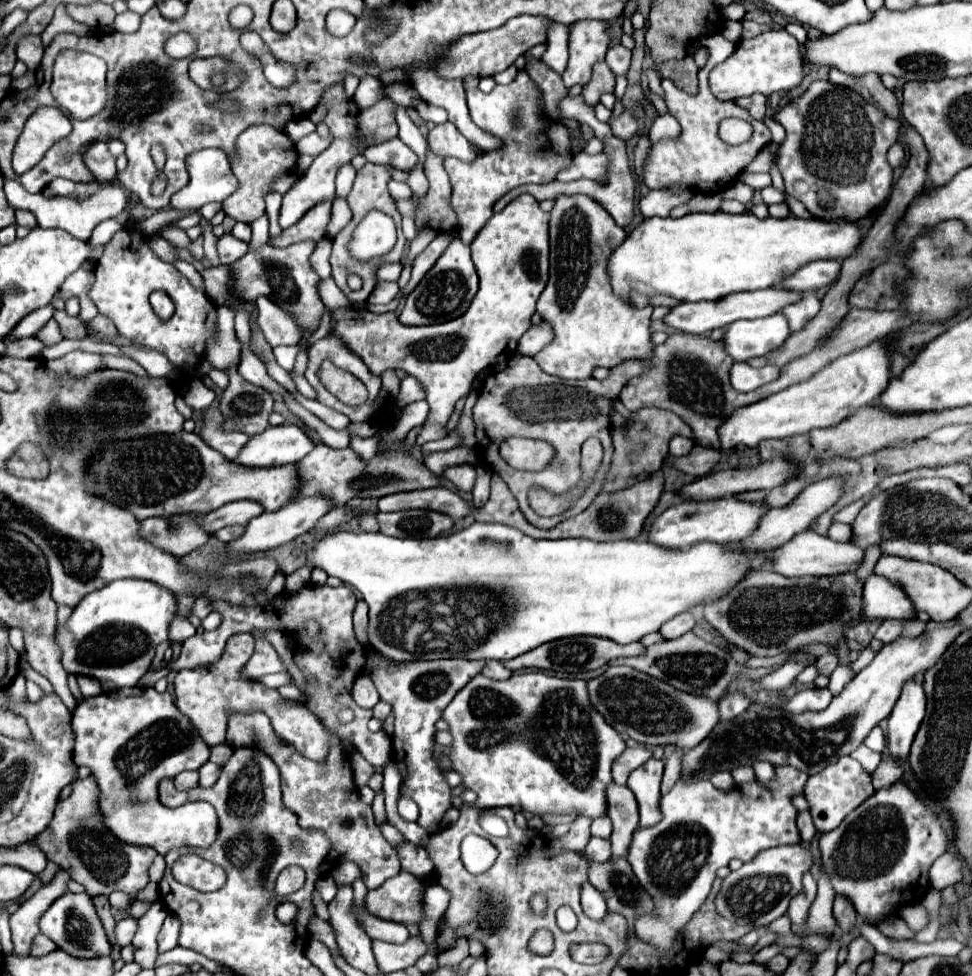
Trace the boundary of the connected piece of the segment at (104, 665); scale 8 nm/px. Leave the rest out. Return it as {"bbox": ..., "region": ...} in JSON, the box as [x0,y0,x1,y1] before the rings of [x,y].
{"bbox":[57,579,177,687],"region":[[[119,579],[89,593],[69,621],[57,629],[57,643],[63,651],[63,667],[71,675],[85,675],[99,681],[113,681],[121,687],[135,687],[147,673],[155,647],[169,641],[169,625],[177,615],[175,595],[151,581]]]}

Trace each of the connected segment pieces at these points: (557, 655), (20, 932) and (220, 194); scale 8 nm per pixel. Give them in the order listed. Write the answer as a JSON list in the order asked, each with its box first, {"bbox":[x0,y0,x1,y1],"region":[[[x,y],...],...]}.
[{"bbox":[505,635,645,673],"region":[[[579,635],[579,637],[567,637],[567,639],[557,639],[555,643],[545,643],[543,647],[527,651],[527,655],[519,655],[519,659],[505,661],[505,667],[511,671],[517,671],[521,667],[531,667],[531,669],[545,669],[545,671],[559,671],[559,673],[581,673],[581,671],[591,671],[599,669],[611,659],[619,657],[635,657],[643,655],[645,645],[643,643],[631,643],[631,645],[619,645],[611,639],[603,637],[591,637],[591,635]]]},{"bbox":[11,869,71,955],"region":[[[59,869],[57,875],[43,885],[31,899],[23,901],[17,913],[11,915],[11,933],[13,933],[13,945],[15,955],[29,955],[29,947],[33,937],[39,933],[39,919],[51,907],[55,899],[59,899],[63,893],[67,893],[67,883],[71,881],[71,875],[67,871]]]},{"bbox":[171,147,237,211],"region":[[[211,147],[211,149],[203,149],[203,151],[197,151],[197,153],[189,155],[187,169],[189,169],[189,175],[191,175],[189,185],[183,187],[181,191],[177,191],[171,197],[171,207],[177,209],[177,211],[200,209],[209,201],[225,201],[237,189],[237,179],[231,173],[229,159],[227,159],[227,155],[221,149]]]}]

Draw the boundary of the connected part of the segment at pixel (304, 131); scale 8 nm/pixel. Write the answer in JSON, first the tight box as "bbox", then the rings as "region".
{"bbox":[285,117,316,143],"region":[[[308,117],[293,119],[293,121],[287,123],[285,127],[287,127],[285,133],[287,133],[294,143],[299,141],[299,137],[304,137],[316,130],[316,125]]]}

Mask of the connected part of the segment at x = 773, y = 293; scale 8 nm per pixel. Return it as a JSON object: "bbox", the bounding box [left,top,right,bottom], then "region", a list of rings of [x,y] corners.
{"bbox":[663,289,801,335],"region":[[[759,289],[759,291],[745,291],[745,293],[735,293],[735,295],[727,295],[723,299],[717,301],[699,301],[699,303],[679,303],[677,307],[673,307],[673,311],[663,319],[669,327],[683,331],[683,333],[691,333],[691,335],[703,335],[709,333],[717,327],[725,327],[733,321],[739,319],[759,319],[759,317],[769,317],[779,313],[783,307],[795,303],[801,299],[801,293],[797,291],[787,291],[787,289]]]}

